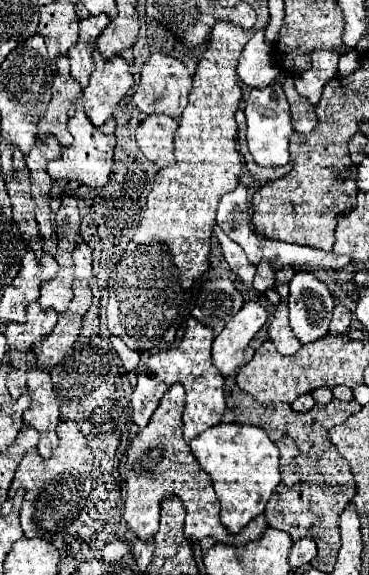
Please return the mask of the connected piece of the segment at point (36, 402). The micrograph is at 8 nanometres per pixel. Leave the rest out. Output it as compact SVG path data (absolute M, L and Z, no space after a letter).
M33 369L33 373L27 377L27 389L31 393L31 403L23 413L23 419L41 435L37 443L41 457L49 457L59 443L55 433L55 425L59 423L59 405L53 395L51 377L45 371Z

